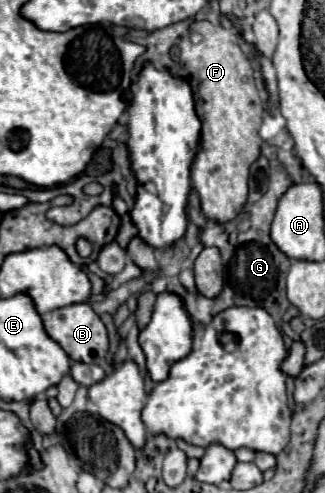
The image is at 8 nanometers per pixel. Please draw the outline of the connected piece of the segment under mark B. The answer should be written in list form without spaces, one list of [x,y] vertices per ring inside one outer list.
[[[77,303],[77,305],[67,305],[61,309],[49,311],[43,315],[43,323],[45,323],[45,331],[49,333],[49,337],[53,337],[73,361],[105,365],[105,355],[109,351],[107,329],[89,303]]]

